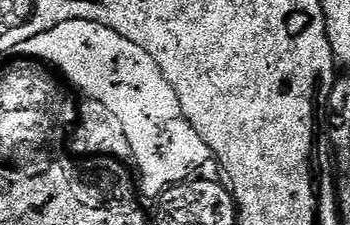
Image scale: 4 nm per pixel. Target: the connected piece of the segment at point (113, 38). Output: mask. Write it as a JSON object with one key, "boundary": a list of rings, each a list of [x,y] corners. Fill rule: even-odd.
{"boundary":[[[75,19],[67,23],[59,23],[51,27],[51,31],[43,31],[43,35],[37,35],[37,41],[29,41],[29,45],[21,45],[28,53],[41,53],[41,57],[49,57],[49,61],[57,61],[81,89],[89,89],[94,97],[101,97],[109,108],[117,110],[118,116],[124,121],[129,132],[129,139],[133,149],[136,149],[137,159],[141,169],[145,172],[145,190],[157,198],[157,191],[166,192],[170,186],[178,182],[180,177],[189,173],[189,168],[204,161],[209,154],[207,143],[195,131],[195,127],[183,115],[183,107],[179,103],[179,95],[167,83],[163,71],[159,71],[159,63],[139,43],[131,43],[131,39],[123,39],[119,31],[111,31],[111,27],[103,27],[103,23]]]}

